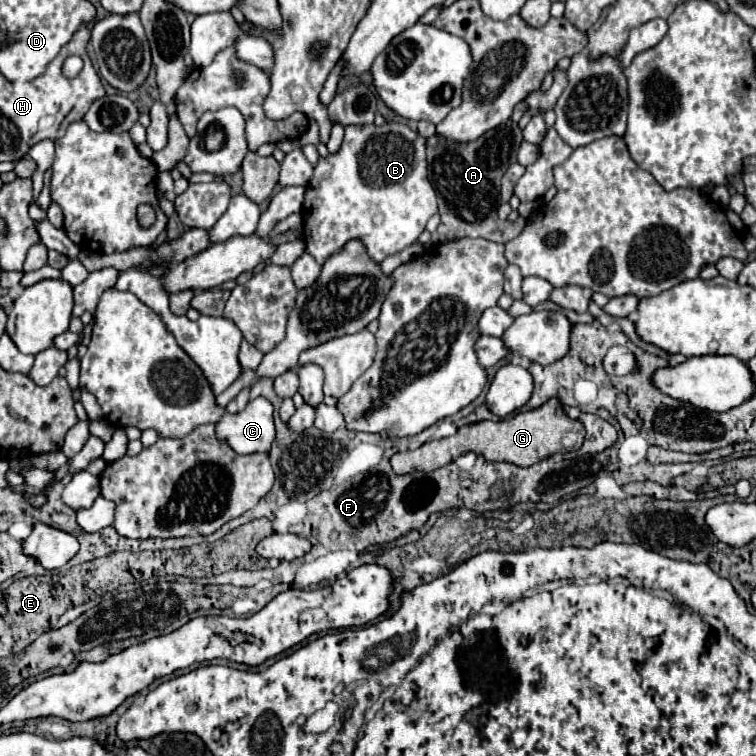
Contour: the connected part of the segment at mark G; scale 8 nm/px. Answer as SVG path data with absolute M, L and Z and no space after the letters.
M549 399L539 409L517 413L511 419L503 419L497 423L479 421L473 425L465 425L451 437L427 441L425 445L421 445L415 451L395 453L391 457L391 465L393 465L393 471L399 475L407 475L413 471L433 471L433 469L439 469L441 465L447 465L449 461L457 459L459 455L473 451L477 455L483 455L487 461L507 461L507 463L519 465L519 467L529 467L545 457L551 457L553 453L565 453L565 451L579 449L583 445L583 439L585 439L585 429L581 425L581 421L569 419L563 411L563 405L557 399Z

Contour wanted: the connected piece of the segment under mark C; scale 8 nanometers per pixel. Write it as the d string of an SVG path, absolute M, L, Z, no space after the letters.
M257 397L241 413L225 413L217 423L217 437L229 441L239 455L267 453L275 441L271 401Z

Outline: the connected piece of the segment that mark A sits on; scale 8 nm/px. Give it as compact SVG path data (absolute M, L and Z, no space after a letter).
M507 121L469 143L457 143L437 133L427 139L429 181L437 191L441 215L441 223L431 235L435 245L463 237L483 237L493 243L507 243L523 231L527 223L525 219L519 217L517 221L501 221L497 217L501 177L513 163L517 163L521 143L523 129L515 121Z

